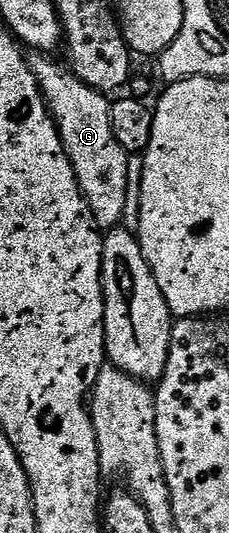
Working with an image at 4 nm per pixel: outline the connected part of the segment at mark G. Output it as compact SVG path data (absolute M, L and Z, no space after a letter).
M30 50L29 67L39 81L39 89L45 98L53 120L57 122L63 149L75 169L75 177L85 194L87 205L96 217L98 226L112 229L124 219L125 206L129 203L129 152L115 141L111 129L111 99L104 91L91 89L64 62L52 54Z

